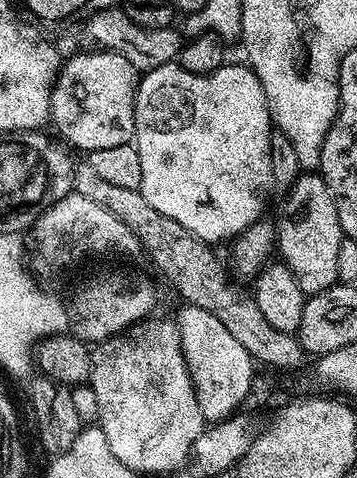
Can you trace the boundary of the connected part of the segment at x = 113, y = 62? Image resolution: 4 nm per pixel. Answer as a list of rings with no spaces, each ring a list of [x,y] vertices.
[[[104,49],[89,50],[93,51],[86,55],[74,53],[60,64],[49,98],[51,123],[61,130],[70,148],[78,147],[82,153],[134,142],[133,110],[139,82],[139,72],[127,57]]]

